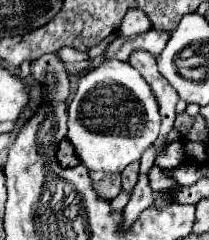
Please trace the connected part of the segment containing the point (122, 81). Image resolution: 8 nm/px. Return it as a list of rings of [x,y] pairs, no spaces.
[[[103,60],[99,66],[93,66],[79,78],[79,88],[67,108],[67,116],[69,116],[67,138],[75,146],[81,164],[87,166],[89,170],[99,170],[105,174],[119,174],[131,162],[141,160],[143,152],[159,136],[161,122],[159,104],[155,102],[155,94],[151,94],[151,86],[147,86],[143,76],[131,64],[121,60]]]

